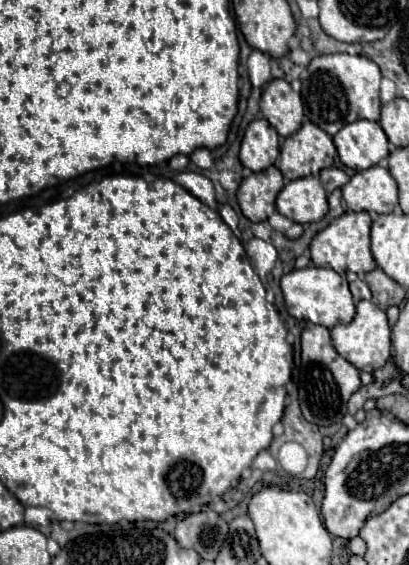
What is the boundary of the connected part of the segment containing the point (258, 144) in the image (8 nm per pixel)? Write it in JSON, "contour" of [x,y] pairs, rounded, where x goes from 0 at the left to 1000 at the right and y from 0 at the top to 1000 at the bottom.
{"contour":[[[619,212],[594,241],[584,283],[614,304],[643,304],[682,280],[682,237],[648,212]]]}

